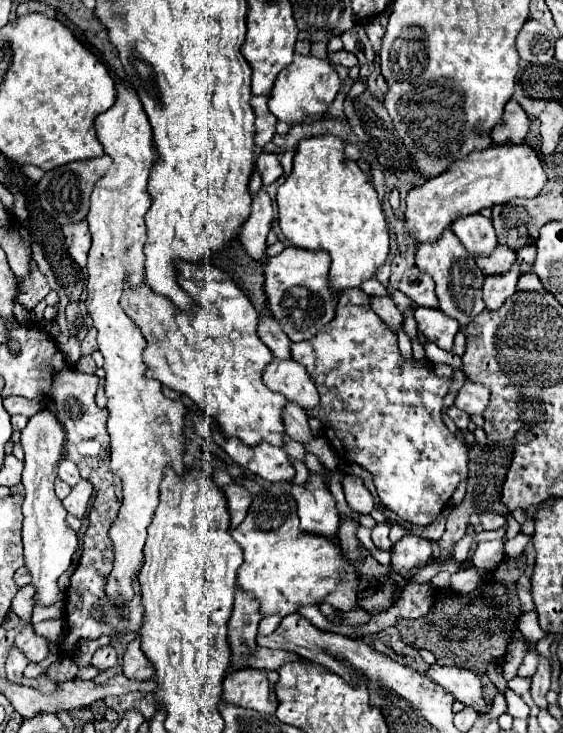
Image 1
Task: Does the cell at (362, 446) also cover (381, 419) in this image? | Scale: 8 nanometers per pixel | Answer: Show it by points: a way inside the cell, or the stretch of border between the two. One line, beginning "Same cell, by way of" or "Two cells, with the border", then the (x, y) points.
Same cell, by way of (367, 429)

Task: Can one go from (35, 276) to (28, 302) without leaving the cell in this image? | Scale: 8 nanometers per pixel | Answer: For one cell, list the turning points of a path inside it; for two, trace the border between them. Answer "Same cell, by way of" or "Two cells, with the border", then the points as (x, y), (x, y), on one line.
Same cell, by way of (28, 297)

